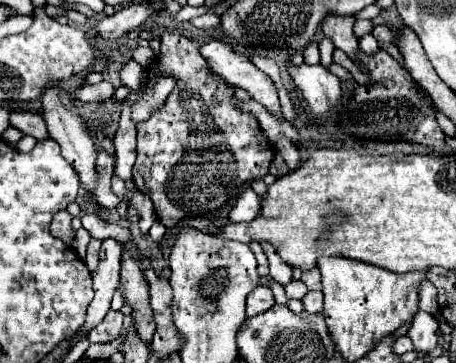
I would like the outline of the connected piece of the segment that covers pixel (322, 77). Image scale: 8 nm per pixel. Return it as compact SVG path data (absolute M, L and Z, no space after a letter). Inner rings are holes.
M288 60L286 66L294 84L300 88L306 102L310 104L314 116L324 116L332 110L334 104L340 102L340 80L322 64L306 66L306 62L302 62L300 66L294 66L294 62Z

